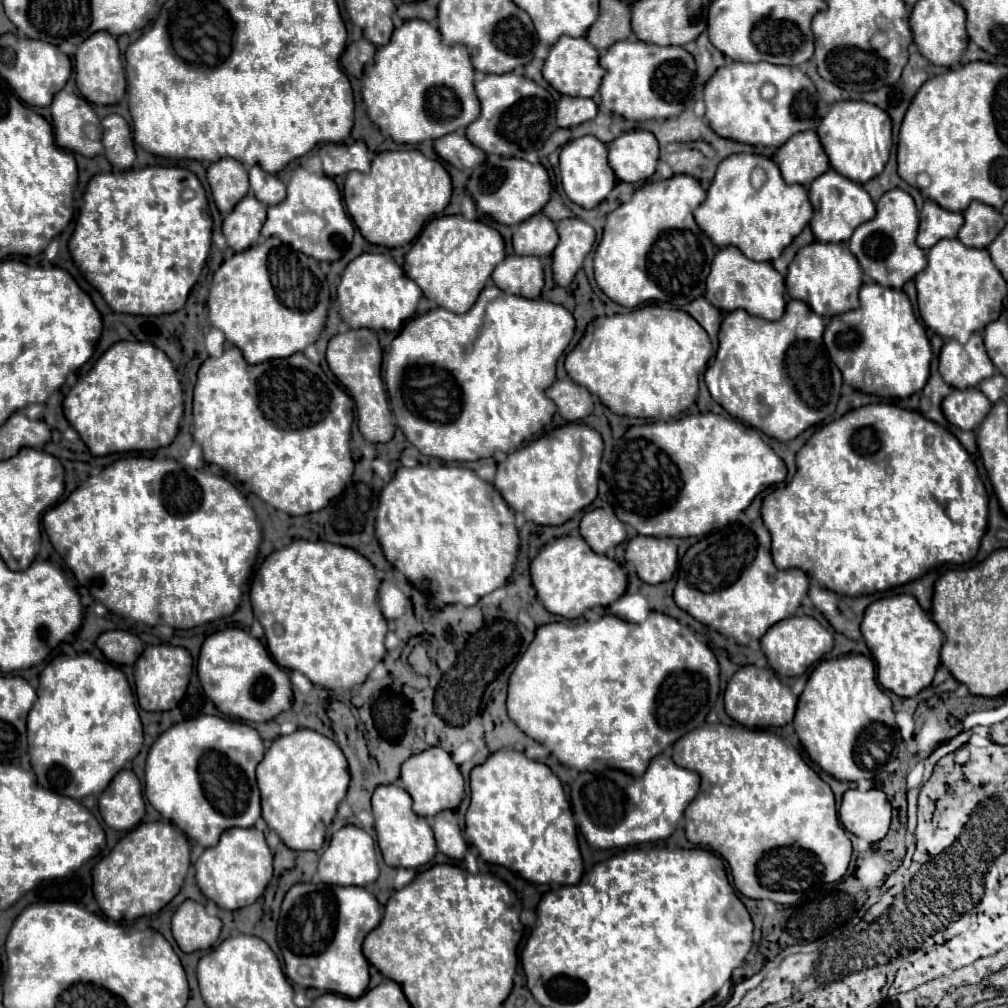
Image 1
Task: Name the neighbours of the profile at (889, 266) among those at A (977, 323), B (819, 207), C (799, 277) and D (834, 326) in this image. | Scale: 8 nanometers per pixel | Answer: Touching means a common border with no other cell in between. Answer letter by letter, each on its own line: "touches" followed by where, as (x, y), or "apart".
A: touches (925, 266)
B: touches (863, 222)
C: touches (854, 257)
D: touches (887, 286)

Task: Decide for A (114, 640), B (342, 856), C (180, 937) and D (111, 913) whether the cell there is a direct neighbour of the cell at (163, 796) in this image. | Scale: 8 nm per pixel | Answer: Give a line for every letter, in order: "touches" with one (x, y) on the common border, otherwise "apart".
A: apart
B: apart
C: apart
D: touches (179, 828)

